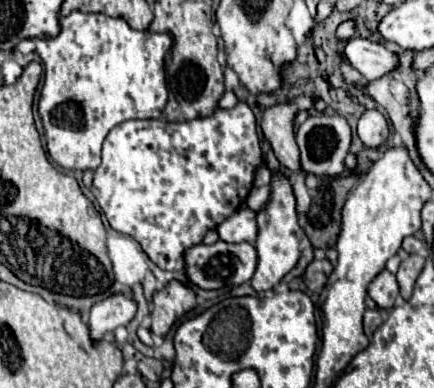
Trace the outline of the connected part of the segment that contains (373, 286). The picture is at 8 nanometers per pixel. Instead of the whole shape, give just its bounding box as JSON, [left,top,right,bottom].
[368,270,398,308]

